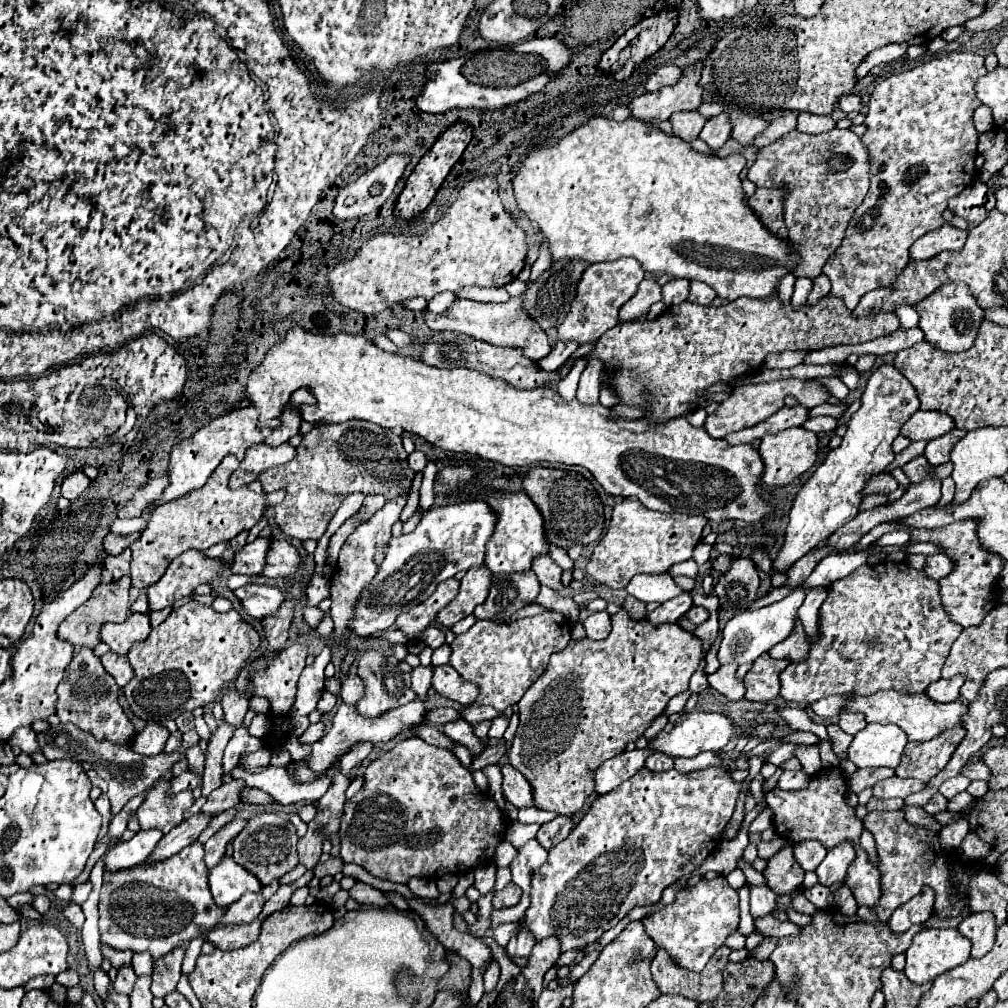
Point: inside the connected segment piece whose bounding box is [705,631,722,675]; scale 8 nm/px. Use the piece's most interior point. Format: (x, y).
(712, 664)

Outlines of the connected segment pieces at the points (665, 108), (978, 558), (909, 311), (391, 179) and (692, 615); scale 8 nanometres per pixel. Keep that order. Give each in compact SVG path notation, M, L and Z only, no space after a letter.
M702 63L684 69L684 77L674 87L662 87L656 93L644 93L630 103L634 119L646 123L668 121L676 111L694 111L702 101L702 89L698 85Z
M962 519L962 521L954 521L950 525L944 525L944 527L936 527L936 529L918 529L918 527L906 527L906 525L900 525L894 521L892 523L884 523L884 525L878 525L874 527L872 531L868 531L860 543L856 543L856 547L852 549L846 549L844 553L852 553L852 551L862 551L862 549L868 549L870 545L874 545L884 533L888 531L906 531L910 535L910 541L908 543L922 543L922 541L928 541L928 543L934 543L934 545L942 545L946 549L946 553L956 559L956 567L954 571L940 581L940 587L942 587L942 603L948 611L948 615L960 623L962 627L972 627L972 625L978 625L984 615L1000 603L1000 587L998 585L998 579L1000 579L1000 571L1002 571L1002 559L998 557L990 557L986 555L986 551L982 551L982 545L978 541L978 535L976 535L976 529L978 529L978 523L974 519Z
M902 305L898 311L896 311L898 319L900 319L900 327L902 329L914 329L918 327L918 313L914 307L910 305Z
M390 155L386 161L360 175L354 183L340 189L334 203L334 217L362 217L382 207L382 203L392 195L396 181L402 177L406 163L406 155Z
M692 607L692 609L686 613L686 619L688 619L690 623L694 623L694 625L700 625L700 623L704 623L704 621L708 619L708 609L704 609L704 607Z

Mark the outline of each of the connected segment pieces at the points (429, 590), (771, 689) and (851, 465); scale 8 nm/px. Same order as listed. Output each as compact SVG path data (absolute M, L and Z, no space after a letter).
M474 499L434 507L424 513L412 533L392 537L386 549L386 559L382 561L374 583L370 583L366 595L358 601L352 631L368 637L392 627L402 611L408 611L430 597L440 581L454 577L458 571L468 571L470 567L484 563L484 547L494 535L496 519L498 515L486 499Z
M768 653L760 655L744 677L746 699L768 703L780 695L780 673L790 665L788 659L772 659Z
M882 365L880 369L876 369L872 373L872 377L868 379L868 385L864 389L862 395L862 407L852 415L850 423L848 423L848 431L842 437L842 445L838 449L832 449L828 453L828 457L824 459L824 463L814 471L814 475L802 485L802 489L798 491L792 509L790 509L790 523L786 527L786 539L782 545L782 551L778 553L776 561L774 561L774 573L784 573L788 571L788 567L798 561L802 555L806 555L812 547L822 545L836 529L840 529L842 525L846 525L848 521L852 521L858 513L858 505L862 501L860 491L864 487L864 483L872 477L882 473L892 461L894 461L894 451L892 451L892 441L900 435L900 427L920 409L920 399L916 395L916 389L910 385L910 381L892 365Z

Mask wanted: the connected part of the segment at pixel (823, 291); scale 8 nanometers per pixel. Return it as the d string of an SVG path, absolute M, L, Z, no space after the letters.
M818 275L814 279L814 289L808 295L808 305L816 305L820 299L824 299L830 293L830 279L826 275Z

